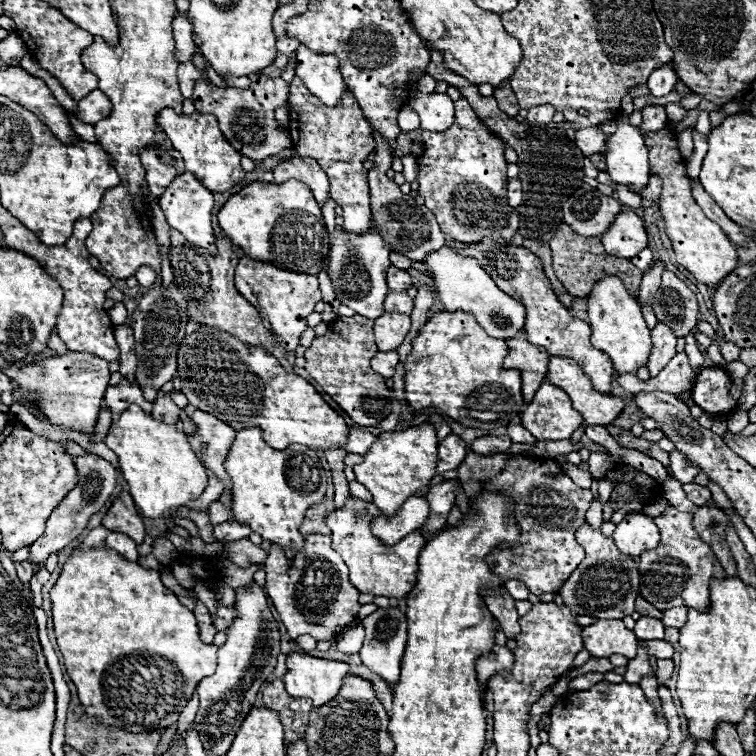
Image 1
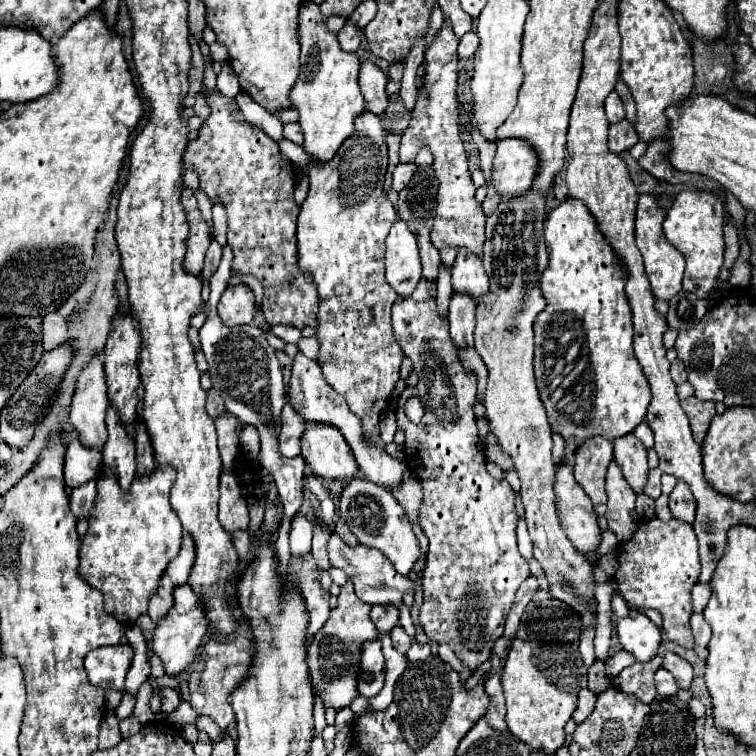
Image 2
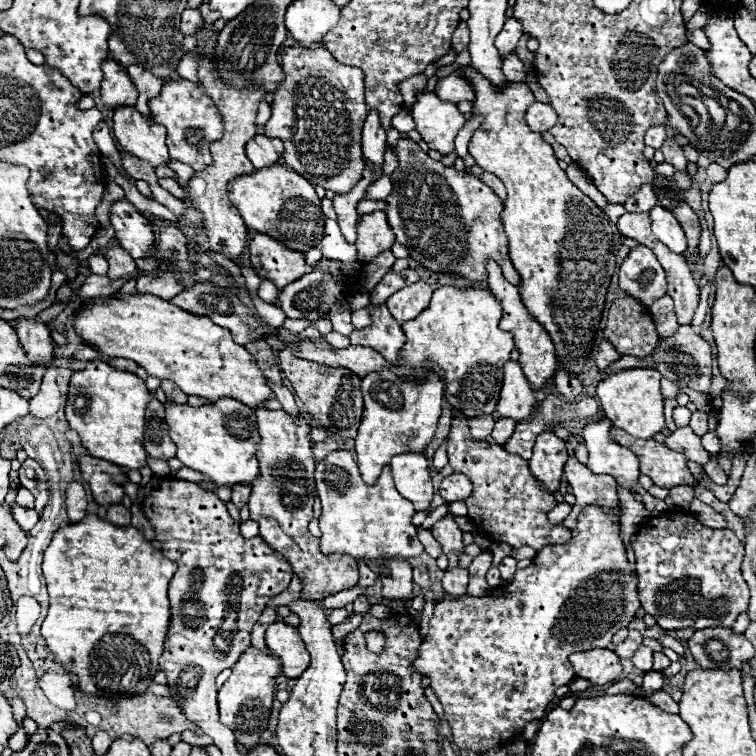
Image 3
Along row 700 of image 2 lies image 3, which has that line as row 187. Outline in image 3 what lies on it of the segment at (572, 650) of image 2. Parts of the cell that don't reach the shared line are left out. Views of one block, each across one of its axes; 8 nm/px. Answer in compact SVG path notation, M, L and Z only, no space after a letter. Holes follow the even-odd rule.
M474 68L462 70L468 74L476 92L472 112L484 116L484 124L474 132L468 150L474 156L476 164L482 166L484 172L498 176L508 190L502 222L508 234L512 264L520 274L518 290L522 302L526 304L528 312L548 330L556 346L556 370L568 370L570 374L576 374L580 378L586 366L586 358L592 352L594 336L604 310L606 290L616 268L614 230L608 222L608 216L566 178L566 172L558 166L558 158L554 156L552 148L542 140L538 132L532 132L524 122L524 110L532 102L536 102L530 88L526 84L506 84L502 90L496 90Z

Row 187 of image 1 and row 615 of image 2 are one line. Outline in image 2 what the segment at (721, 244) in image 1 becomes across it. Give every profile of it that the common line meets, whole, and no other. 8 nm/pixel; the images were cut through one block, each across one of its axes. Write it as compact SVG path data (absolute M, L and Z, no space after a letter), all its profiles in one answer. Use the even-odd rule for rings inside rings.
M660 518L646 520L638 526L634 538L624 542L618 548L618 572L616 572L616 586L620 596L642 610L658 610L664 618L664 634L668 640L684 646L694 648L694 638L690 632L690 592L700 574L700 558L698 558L698 542L690 524L672 518L670 522L662 522Z

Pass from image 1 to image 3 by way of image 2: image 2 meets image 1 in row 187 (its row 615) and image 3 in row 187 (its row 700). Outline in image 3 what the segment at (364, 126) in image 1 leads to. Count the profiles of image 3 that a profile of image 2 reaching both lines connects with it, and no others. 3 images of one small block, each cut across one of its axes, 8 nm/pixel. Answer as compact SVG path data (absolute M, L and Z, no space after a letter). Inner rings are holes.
M290 46L282 52L282 70L286 78L274 92L272 116L266 124L266 136L284 142L286 166L308 178L314 186L346 194L360 180L364 170L360 134L368 114L364 102L364 72L336 62L320 46Z

